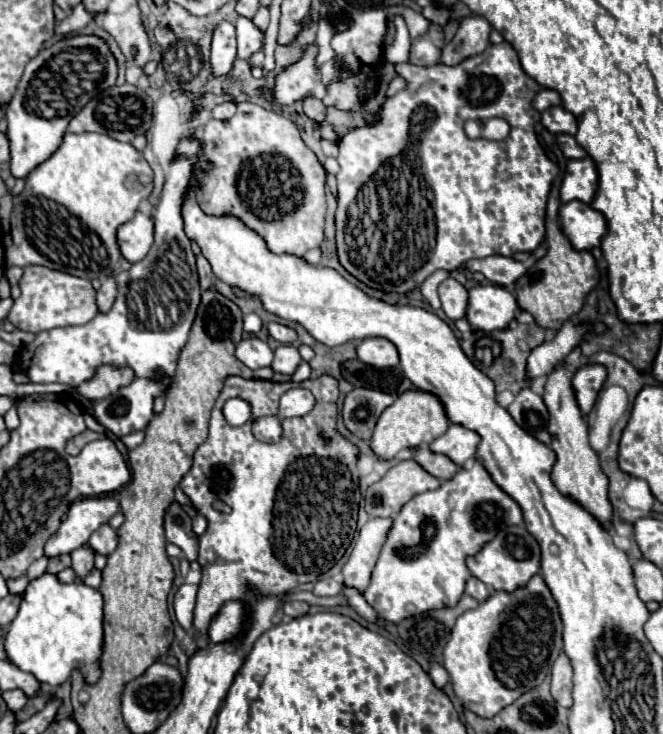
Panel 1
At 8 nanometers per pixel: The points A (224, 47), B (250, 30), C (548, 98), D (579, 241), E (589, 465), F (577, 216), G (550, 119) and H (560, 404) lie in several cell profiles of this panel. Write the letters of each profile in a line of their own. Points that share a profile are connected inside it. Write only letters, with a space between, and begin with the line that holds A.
A
B
C
D F
E H
G

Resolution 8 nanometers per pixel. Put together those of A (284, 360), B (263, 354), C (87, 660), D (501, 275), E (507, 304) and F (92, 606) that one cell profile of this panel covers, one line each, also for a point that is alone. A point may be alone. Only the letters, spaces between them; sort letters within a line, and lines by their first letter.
A
B
C F
D
E

